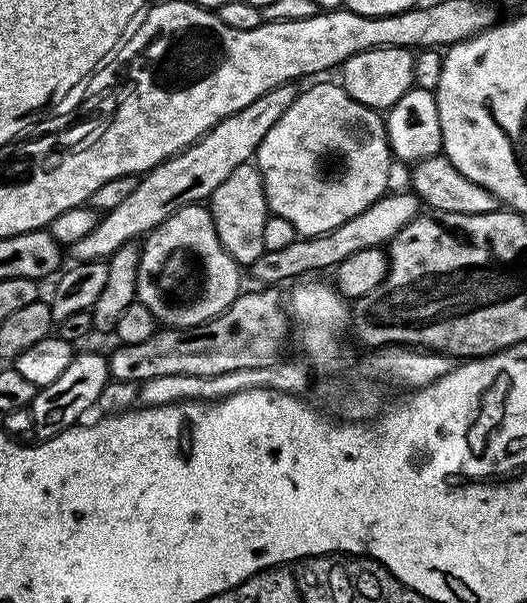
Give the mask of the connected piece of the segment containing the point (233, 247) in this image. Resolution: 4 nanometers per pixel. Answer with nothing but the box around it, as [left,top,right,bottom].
[208,161,268,268]

